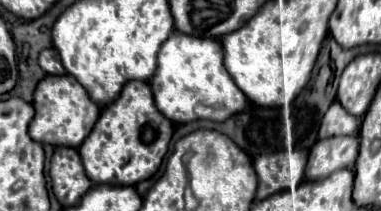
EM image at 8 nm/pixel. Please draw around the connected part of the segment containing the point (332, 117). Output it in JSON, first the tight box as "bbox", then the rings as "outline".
{"bbox":[319,101,359,139],"outline":[[[335,101],[329,111],[325,113],[323,121],[321,121],[321,129],[319,129],[319,139],[327,139],[327,137],[341,137],[341,135],[357,135],[359,131],[359,121],[357,117],[349,115],[339,101]]]}

